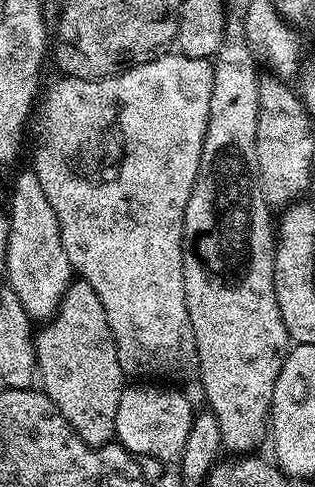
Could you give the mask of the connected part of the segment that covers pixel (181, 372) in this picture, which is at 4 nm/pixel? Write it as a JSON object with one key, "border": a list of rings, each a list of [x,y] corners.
{"border":[[[163,52],[151,62],[131,66],[129,70],[124,70],[121,74],[112,74],[109,78],[59,77],[59,82],[52,83],[47,90],[45,87],[36,106],[38,119],[34,122],[34,163],[32,163],[34,175],[40,182],[40,188],[44,190],[44,196],[48,198],[48,204],[52,206],[52,212],[56,214],[60,240],[64,252],[68,252],[71,271],[81,281],[92,284],[92,292],[96,292],[96,296],[100,296],[100,304],[104,304],[104,312],[108,316],[108,324],[114,337],[123,375],[135,374],[134,378],[138,380],[165,380],[170,384],[182,384],[178,382],[190,382],[198,378],[196,336],[188,320],[188,308],[184,296],[182,221],[200,162],[213,75],[214,67],[211,59],[189,58],[177,52]]]}

